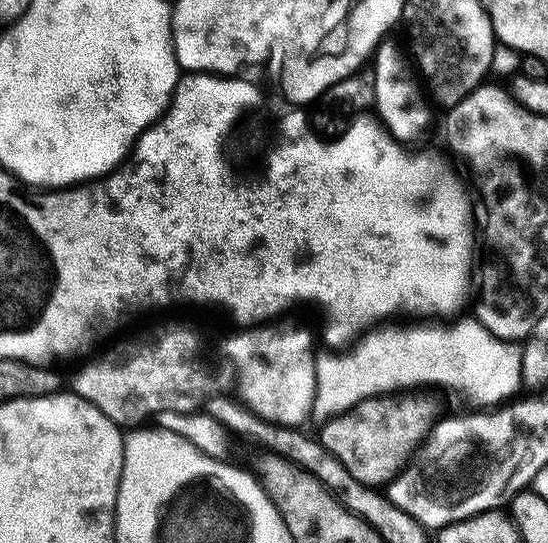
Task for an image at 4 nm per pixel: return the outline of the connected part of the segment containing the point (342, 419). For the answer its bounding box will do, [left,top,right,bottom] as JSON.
[319,393,435,485]

